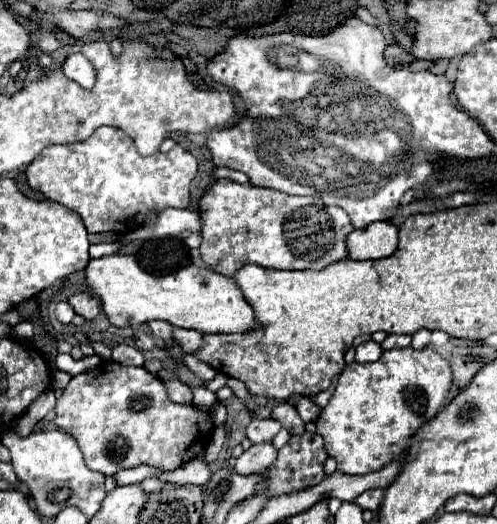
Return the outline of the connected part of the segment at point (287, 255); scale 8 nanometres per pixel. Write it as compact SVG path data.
M218 179L204 193L204 197L200 199L200 217L204 221L200 245L202 259L210 269L226 277L248 263L270 269L324 269L326 265L348 257L346 237L354 229L350 217L340 207L324 205L324 201L318 197L296 197L276 189L240 185L230 179Z

